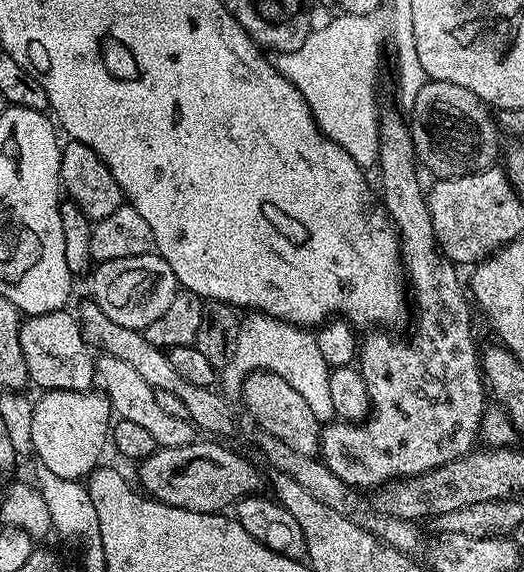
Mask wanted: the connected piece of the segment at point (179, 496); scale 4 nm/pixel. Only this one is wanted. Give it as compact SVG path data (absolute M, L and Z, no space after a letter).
M198 439L183 447L158 447L136 466L140 488L154 501L196 513L221 513L228 510L228 505L236 506L239 499L254 496L260 490L260 471L247 458L217 441Z

